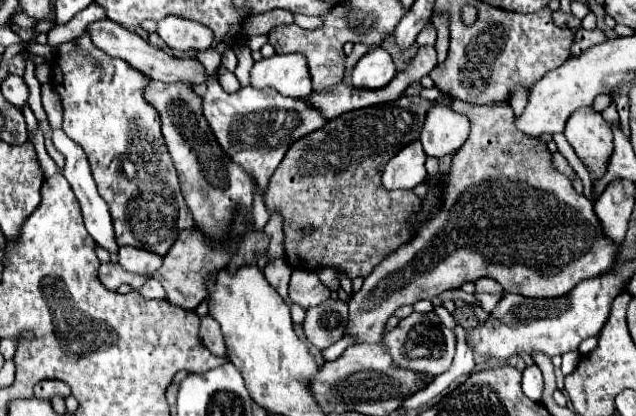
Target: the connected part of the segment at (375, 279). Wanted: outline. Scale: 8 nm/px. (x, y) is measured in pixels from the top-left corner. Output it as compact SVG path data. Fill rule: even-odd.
M458 99L450 101L454 111L460 111L470 119L470 135L452 157L452 165L446 173L442 211L438 211L434 219L428 219L410 243L378 263L372 275L364 279L362 289L350 297L350 323L346 325L346 335L354 337L356 343L378 343L386 321L400 305L432 299L446 289L462 287L464 281L492 277L506 293L520 293L524 297L558 297L568 293L576 283L608 271L618 257L620 247L602 235L600 221L592 211L592 201L576 193L566 175L554 171L544 141L522 135L522 131L514 127L510 105L470 105Z

